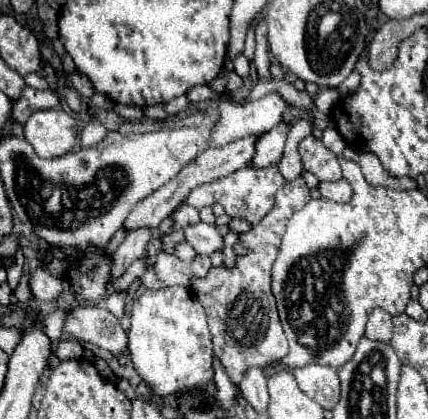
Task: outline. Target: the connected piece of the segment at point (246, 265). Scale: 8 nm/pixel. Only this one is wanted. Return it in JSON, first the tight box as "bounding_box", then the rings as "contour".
{"bounding_box":[191,175,311,383],"contour":[[[299,175],[293,181],[287,181],[275,195],[273,209],[263,217],[263,221],[251,227],[249,233],[241,235],[241,243],[247,247],[245,257],[237,257],[235,269],[211,269],[205,279],[191,277],[191,289],[199,303],[203,305],[209,321],[209,331],[213,339],[213,351],[233,383],[243,379],[247,367],[267,367],[279,363],[287,351],[287,339],[279,323],[275,297],[269,285],[269,271],[277,257],[281,237],[285,233],[289,217],[309,203],[311,193]]]}

